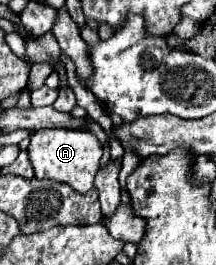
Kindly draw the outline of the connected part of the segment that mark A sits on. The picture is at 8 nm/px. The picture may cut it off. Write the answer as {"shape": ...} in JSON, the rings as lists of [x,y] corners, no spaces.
{"shape":[[[51,128],[35,132],[31,136],[27,152],[35,170],[35,178],[49,178],[55,182],[63,182],[69,184],[75,192],[85,194],[93,188],[93,178],[99,170],[103,146],[91,132],[71,130],[71,128]]]}

